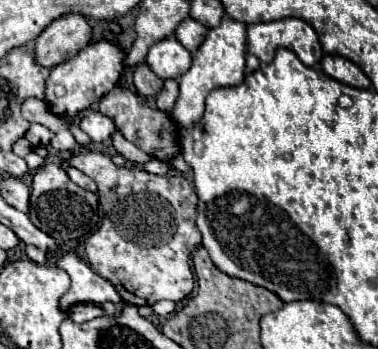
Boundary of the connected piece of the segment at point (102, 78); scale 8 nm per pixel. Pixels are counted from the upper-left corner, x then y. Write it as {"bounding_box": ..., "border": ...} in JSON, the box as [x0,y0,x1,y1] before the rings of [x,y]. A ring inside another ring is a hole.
{"bounding_box":[45,41,125,117],"border":[[[97,41],[85,49],[81,49],[73,59],[57,65],[51,69],[47,77],[47,91],[45,101],[51,109],[51,113],[59,117],[77,117],[83,109],[89,109],[97,99],[107,95],[119,81],[119,75],[123,73],[123,59],[125,53],[111,41]],[[91,91],[95,97],[91,97]]]}

